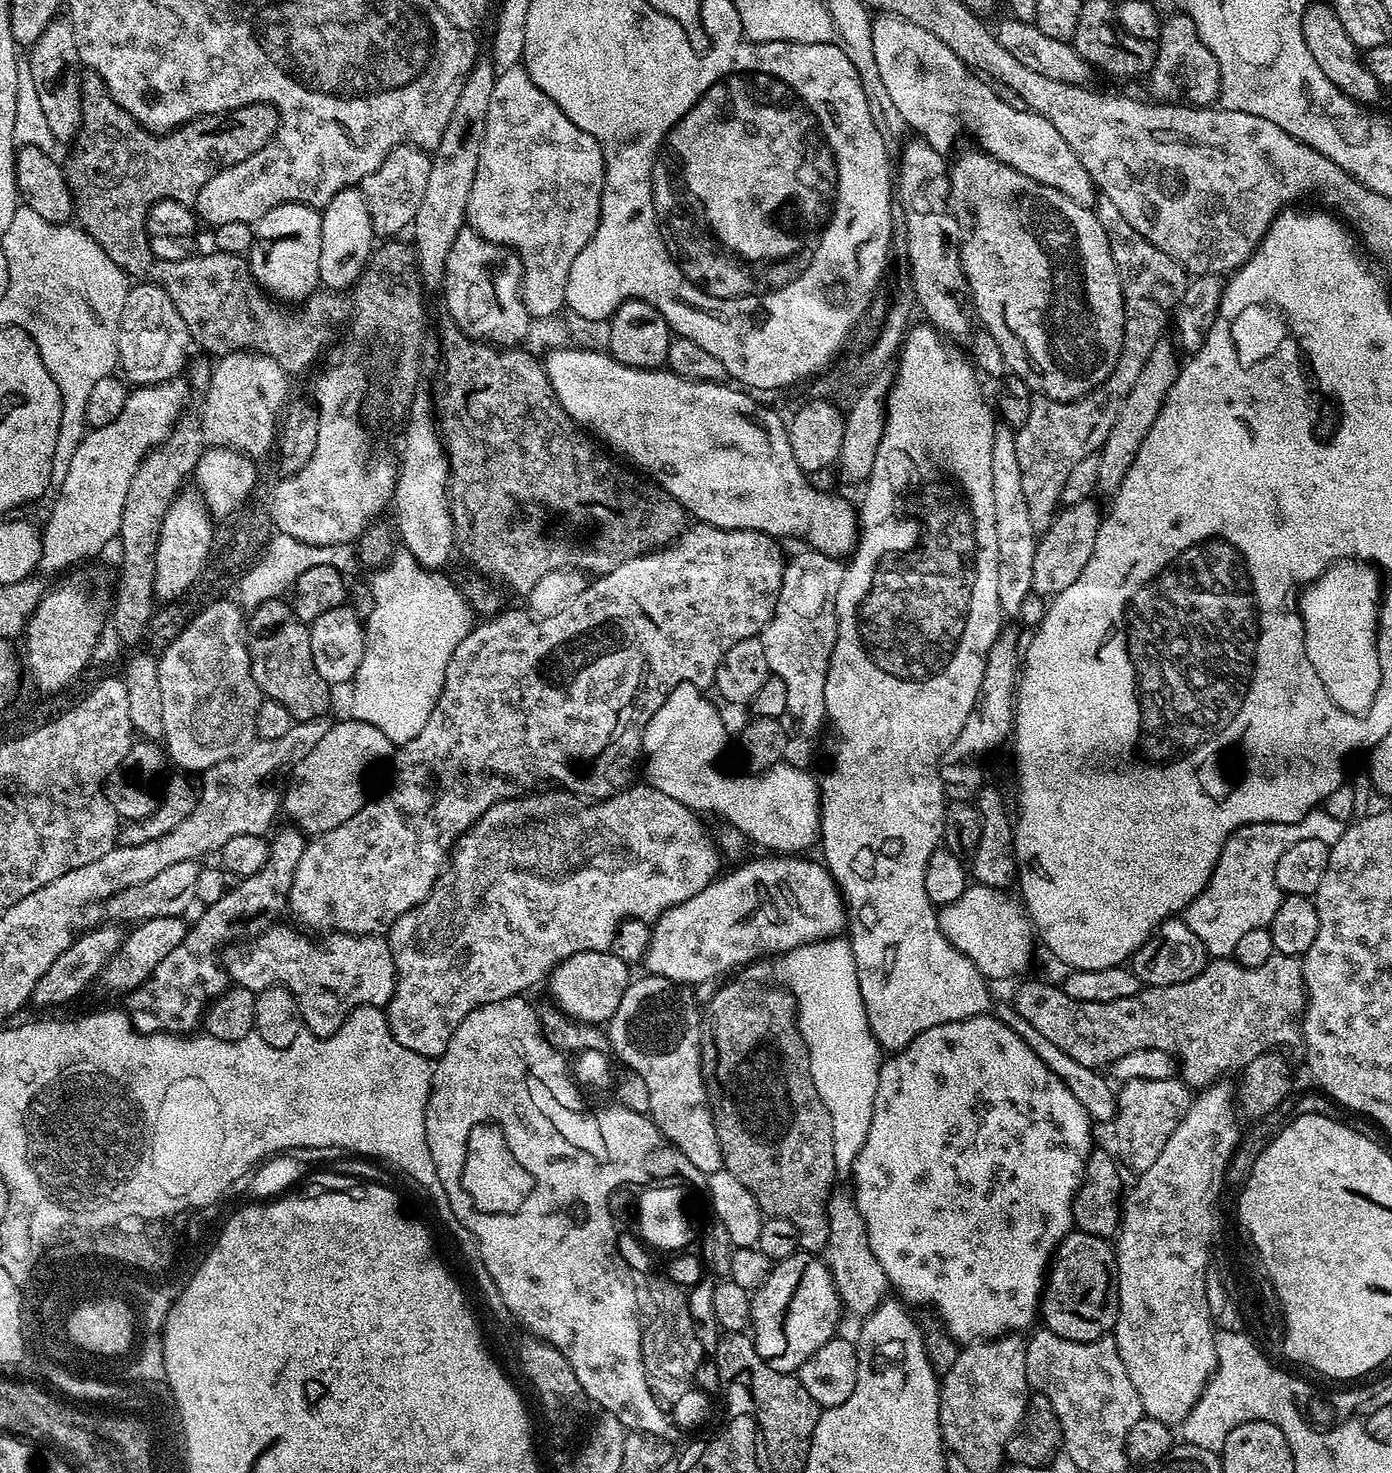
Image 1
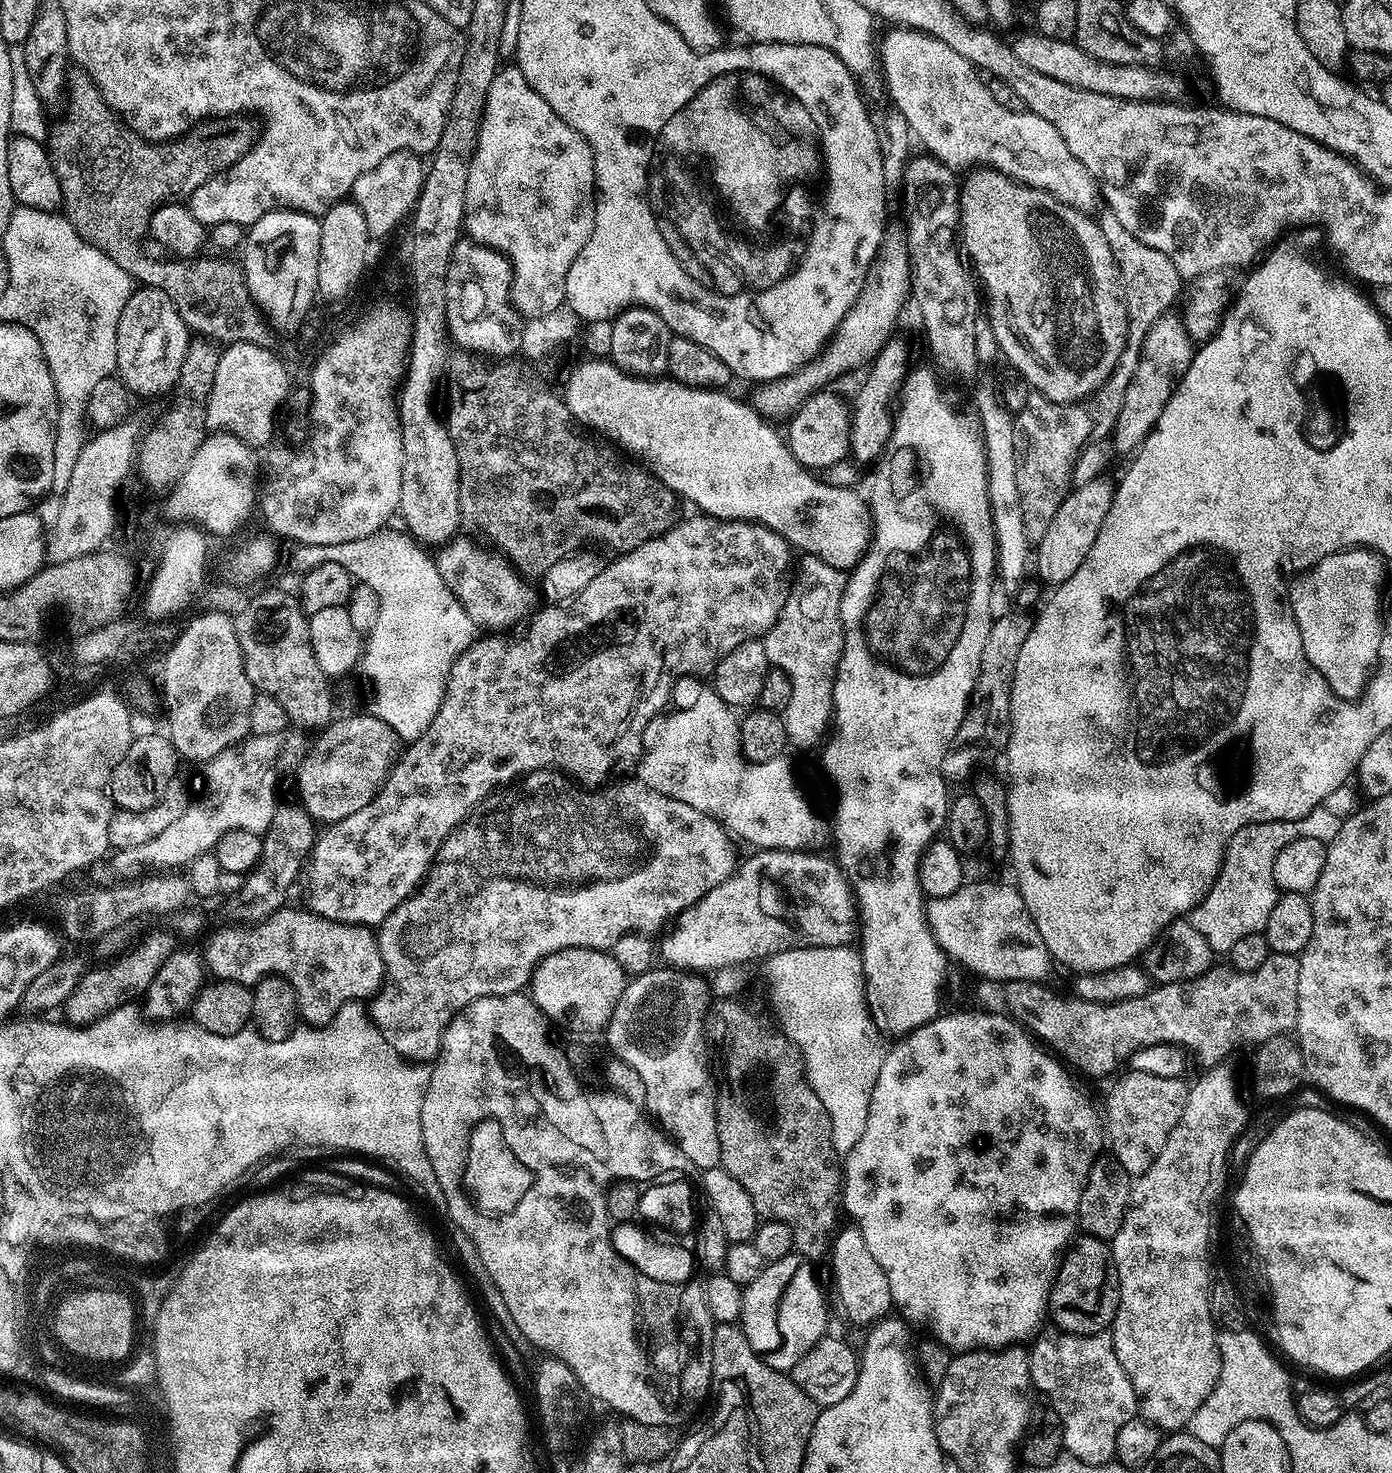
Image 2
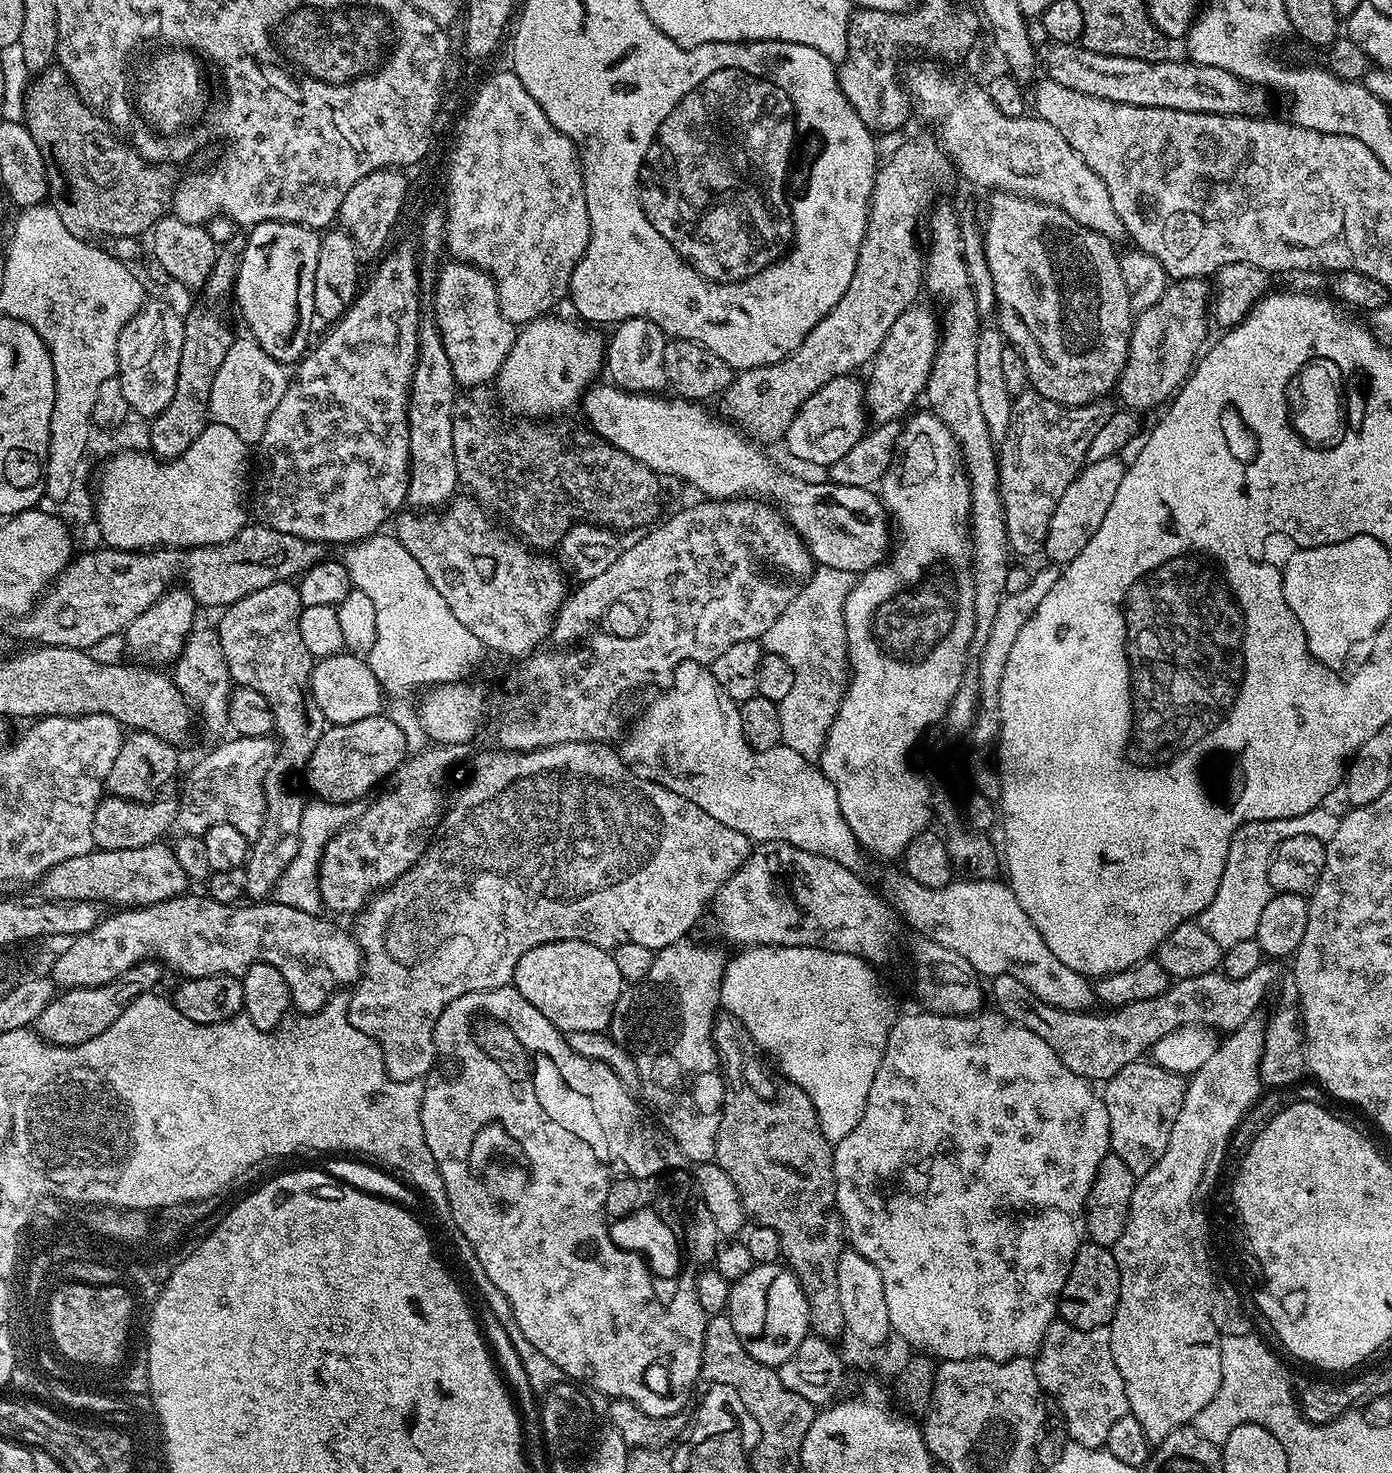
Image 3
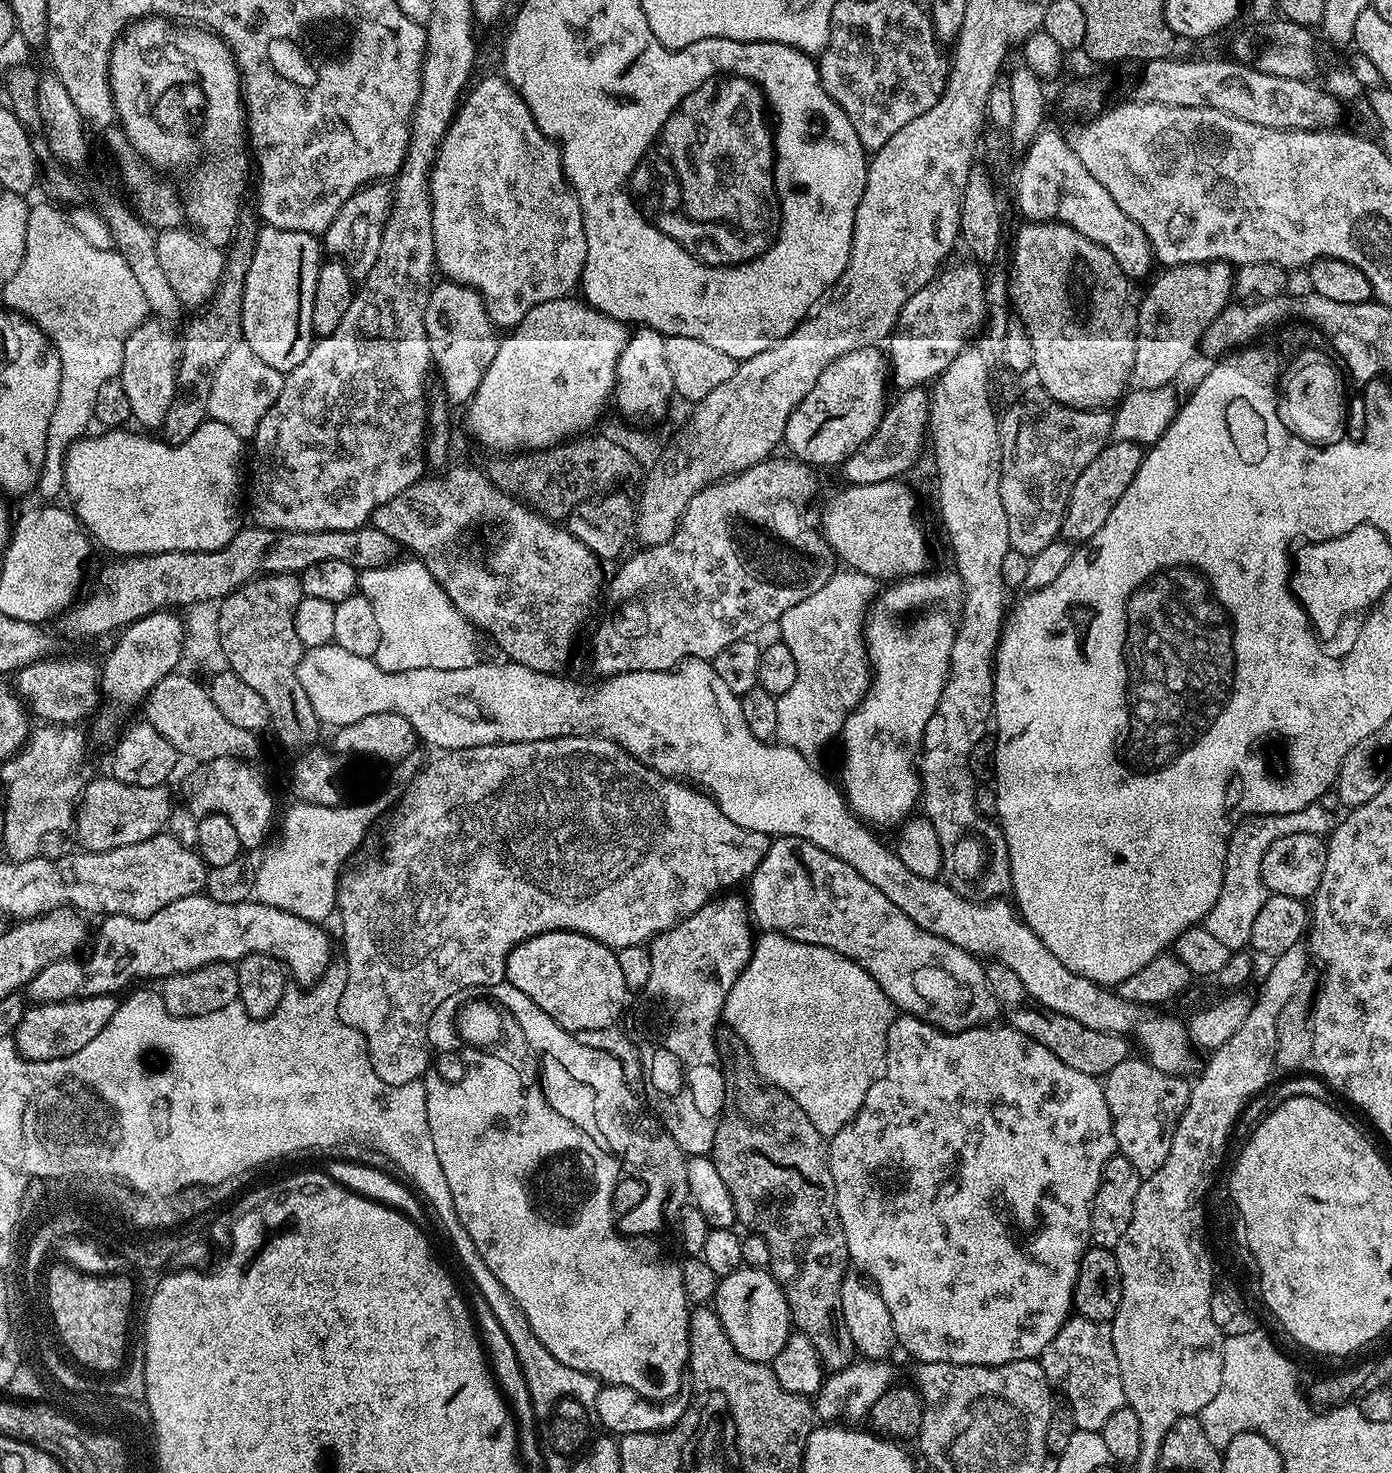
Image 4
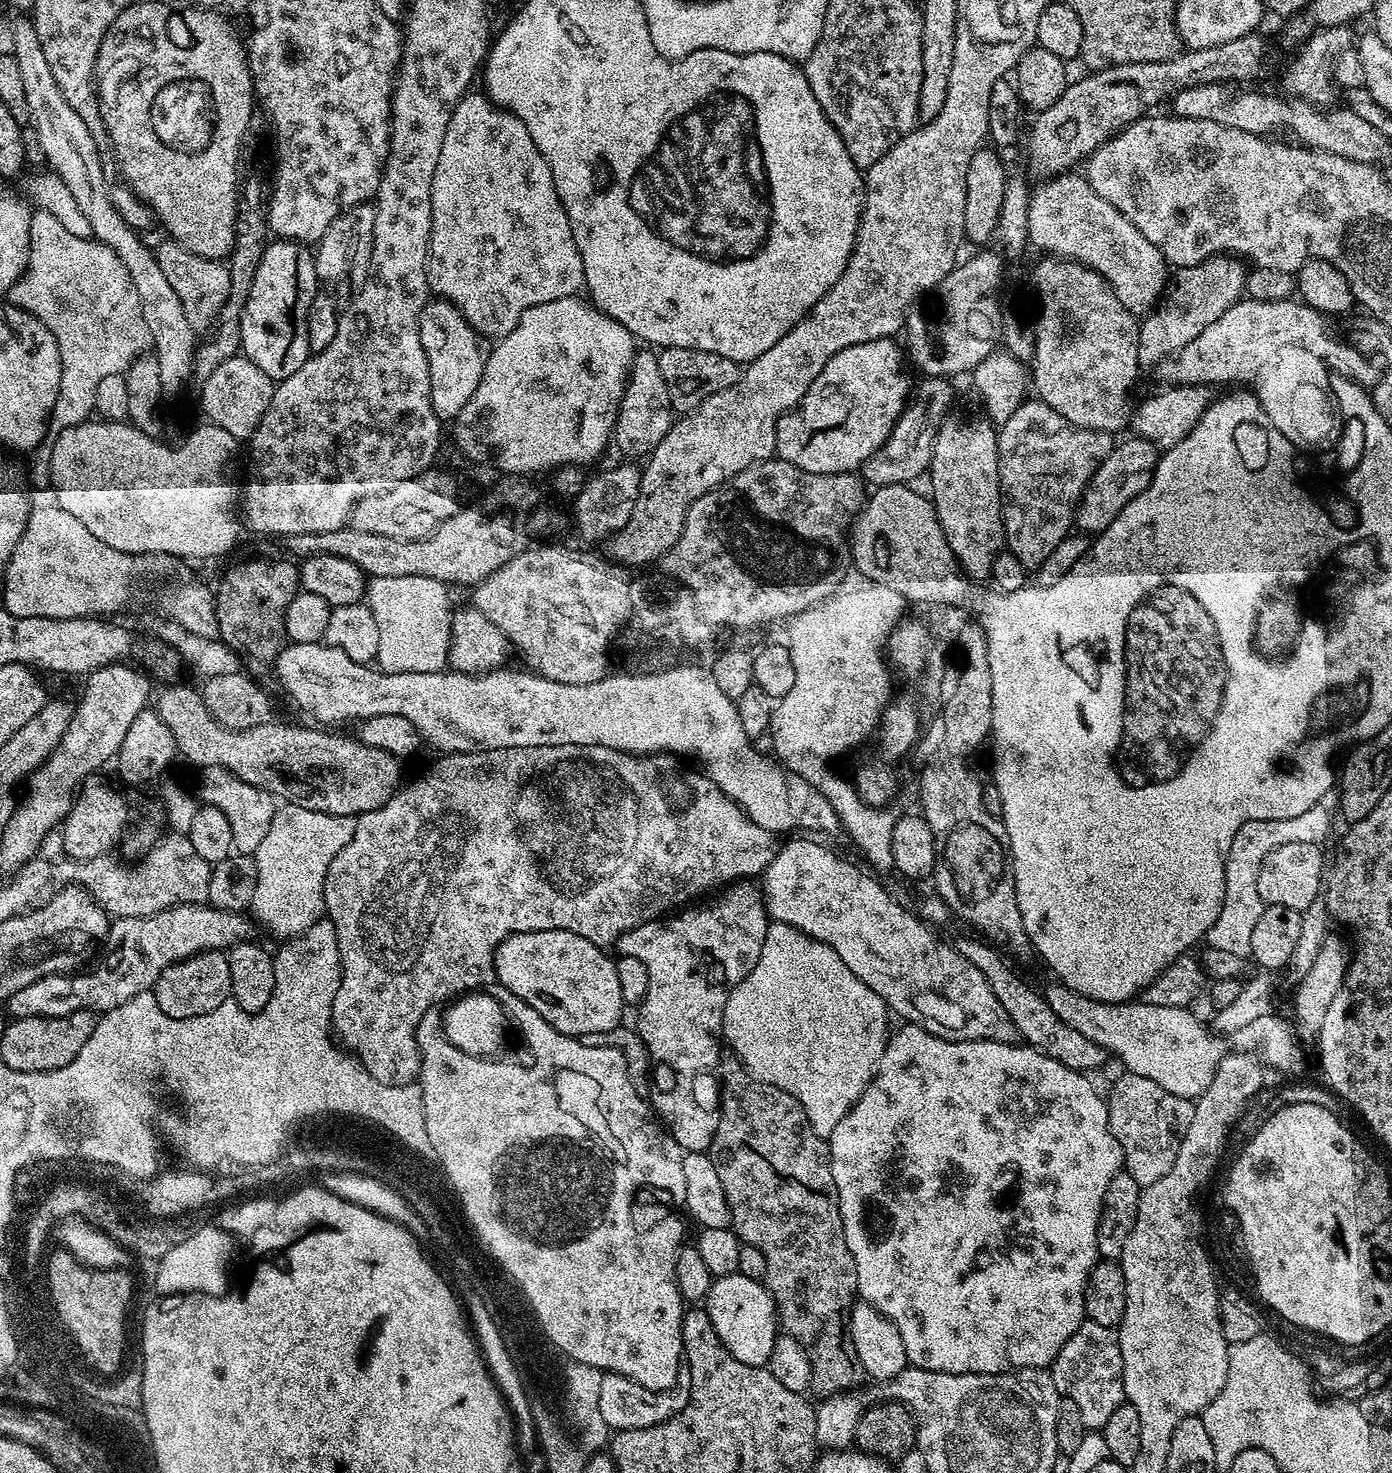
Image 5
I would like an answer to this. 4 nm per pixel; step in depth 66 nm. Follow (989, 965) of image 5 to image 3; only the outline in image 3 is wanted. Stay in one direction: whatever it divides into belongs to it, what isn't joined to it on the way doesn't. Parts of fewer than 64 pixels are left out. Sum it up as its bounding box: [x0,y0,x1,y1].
[991,964,1276,1082]

